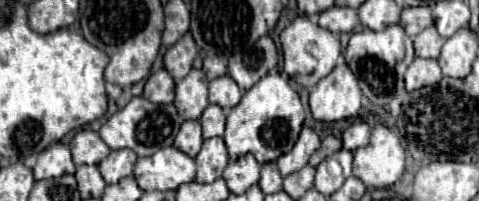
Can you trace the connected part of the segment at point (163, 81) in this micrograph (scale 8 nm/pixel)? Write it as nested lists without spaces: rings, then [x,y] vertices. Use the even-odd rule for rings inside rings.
[[[166,69],[152,73],[144,85],[144,97],[152,103],[172,103],[174,101],[174,79]]]

